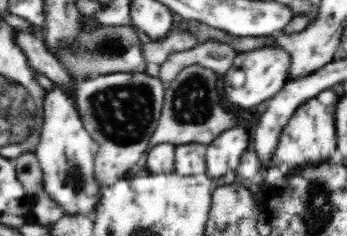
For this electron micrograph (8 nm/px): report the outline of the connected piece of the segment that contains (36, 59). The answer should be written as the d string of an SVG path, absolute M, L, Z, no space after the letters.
M18 32L17 44L24 50L30 64L38 73L47 76L55 86L74 99L76 112L79 113L84 128L98 142L94 176L99 182L110 185L143 162L145 151L151 147L149 143L154 129L160 123L164 105L165 88L158 76L149 75L147 72L112 73L75 81L34 34Z

